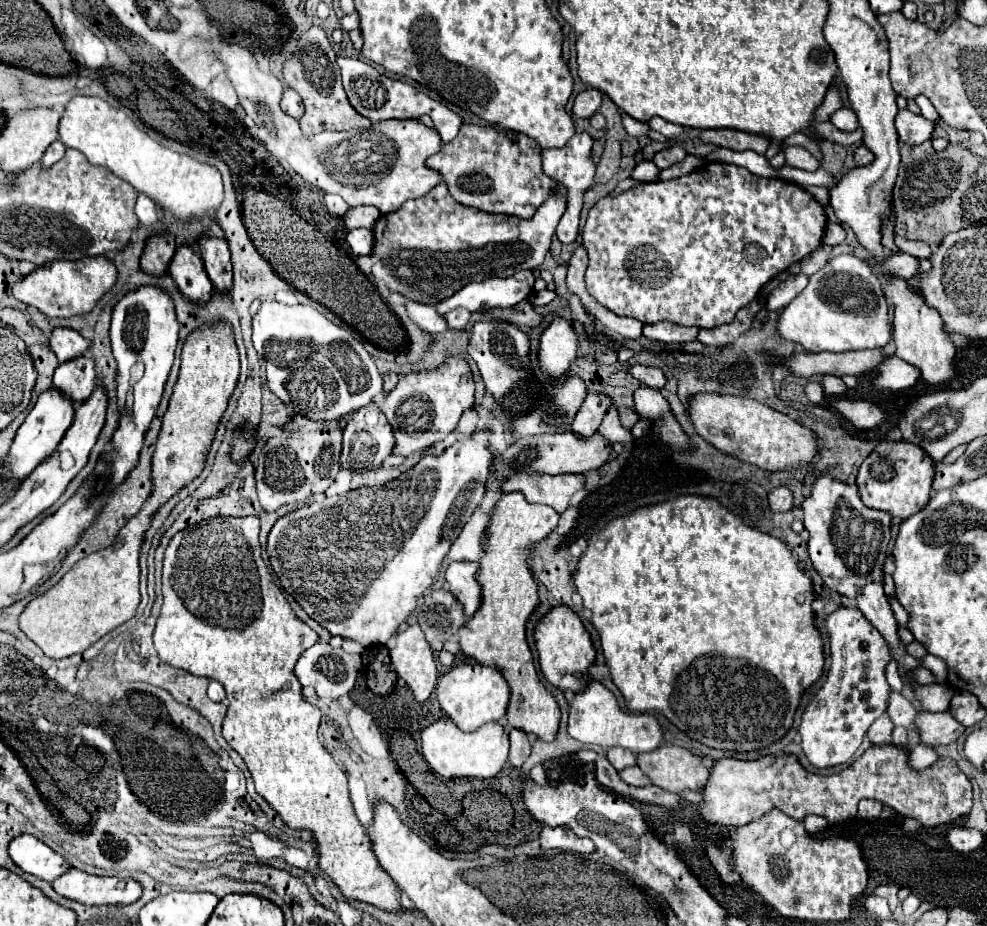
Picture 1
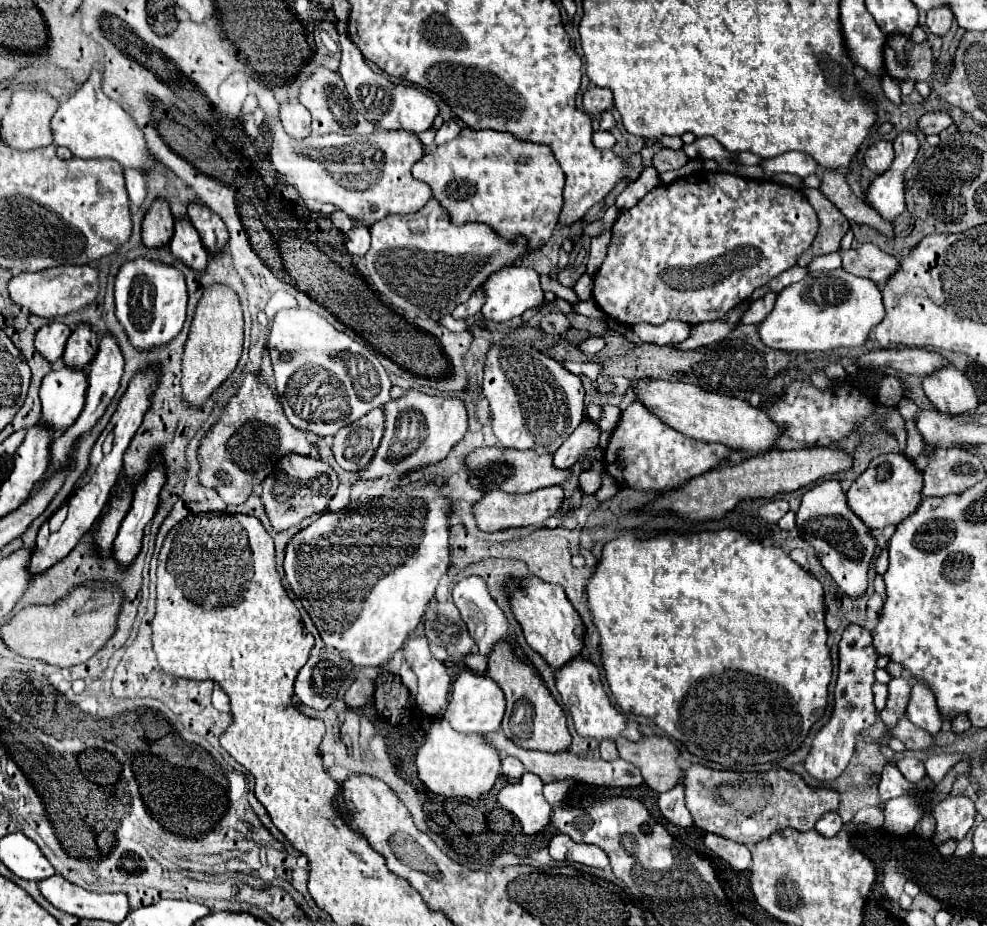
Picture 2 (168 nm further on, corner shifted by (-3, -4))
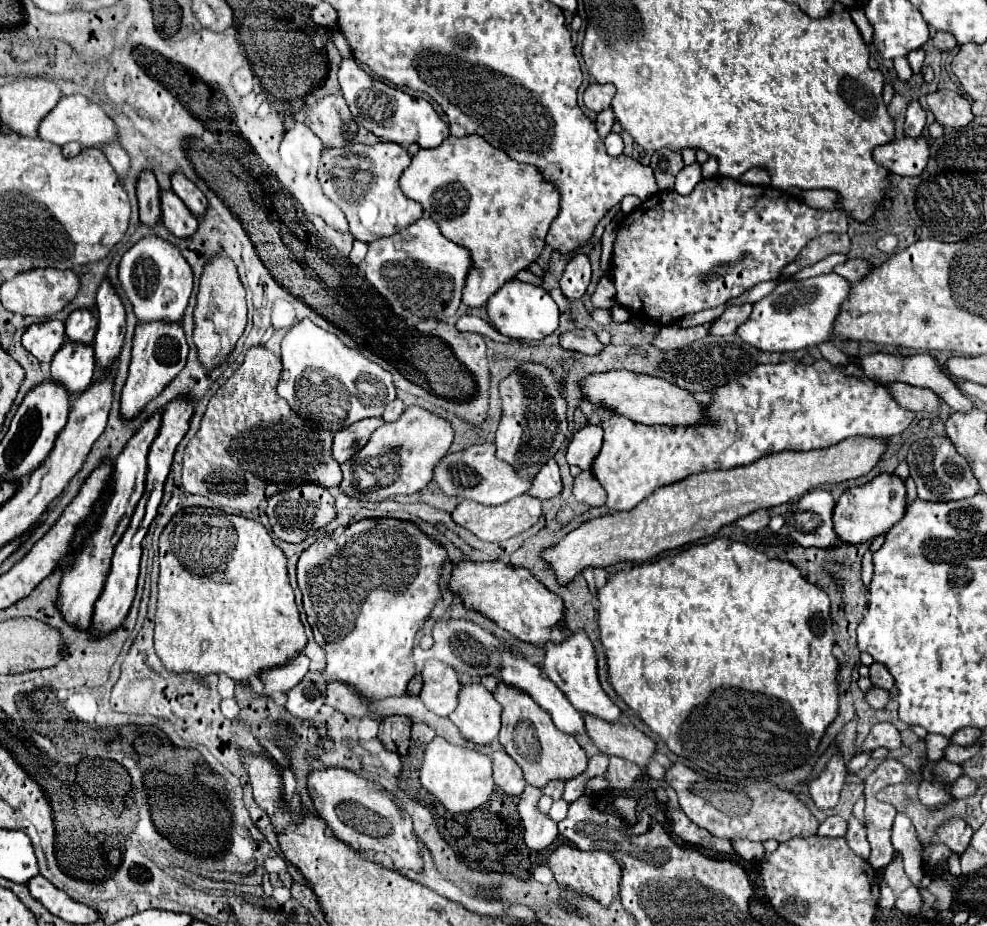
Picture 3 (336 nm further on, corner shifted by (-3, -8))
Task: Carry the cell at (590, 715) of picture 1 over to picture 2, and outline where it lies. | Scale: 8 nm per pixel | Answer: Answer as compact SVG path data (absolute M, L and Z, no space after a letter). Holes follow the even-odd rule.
M581 653L575 655L575 659L571 659L567 665L563 665L555 673L555 681L557 681L557 689L563 697L563 703L569 709L569 713L573 717L573 723L577 727L577 733L581 737L593 737L593 739L625 737L629 741L639 741L641 739L639 723L635 719L625 717L615 705L611 705L607 693L603 691L603 683L599 679L599 669L589 659L585 659Z

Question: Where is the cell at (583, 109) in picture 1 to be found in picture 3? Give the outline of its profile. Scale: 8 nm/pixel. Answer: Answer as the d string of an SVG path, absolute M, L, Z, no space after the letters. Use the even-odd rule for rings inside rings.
M591 83L585 93L583 93L583 101L585 107L589 107L591 111L605 111L611 107L611 99L615 95L615 87L613 85L599 85L599 83Z

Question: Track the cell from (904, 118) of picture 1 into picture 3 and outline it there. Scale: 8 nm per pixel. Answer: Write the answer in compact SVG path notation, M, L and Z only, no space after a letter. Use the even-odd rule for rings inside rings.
M935 91L929 95L929 109L941 127L961 129L971 119L971 103L955 91Z

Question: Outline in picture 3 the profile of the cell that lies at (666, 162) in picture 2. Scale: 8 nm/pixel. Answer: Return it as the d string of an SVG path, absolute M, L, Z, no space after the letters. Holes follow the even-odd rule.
M659 149L651 155L651 169L655 173L655 179L657 179L657 185L661 191L673 189L675 177L683 167L685 167L685 163L681 159L681 153L677 153L677 151Z

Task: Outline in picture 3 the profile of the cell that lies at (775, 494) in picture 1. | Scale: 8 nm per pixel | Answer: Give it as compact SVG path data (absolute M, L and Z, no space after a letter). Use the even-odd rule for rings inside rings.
M759 509L759 511L755 511L755 513L745 515L743 519L735 521L735 523L737 523L739 527L743 527L745 531L759 531L759 529L763 529L763 527L769 525L769 513L763 511L763 509Z

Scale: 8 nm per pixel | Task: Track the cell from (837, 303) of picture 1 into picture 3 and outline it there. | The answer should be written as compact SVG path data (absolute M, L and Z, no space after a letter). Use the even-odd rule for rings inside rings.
M827 273L801 281L785 281L771 295L753 305L751 317L737 329L737 335L761 351L797 351L819 345L833 337L835 319L843 301L849 297L851 285L837 273Z

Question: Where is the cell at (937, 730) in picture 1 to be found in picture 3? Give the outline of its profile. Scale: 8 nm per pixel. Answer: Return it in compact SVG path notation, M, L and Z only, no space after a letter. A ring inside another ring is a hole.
M877 723L871 733L867 735L863 747L865 751L875 751L879 747L887 747L887 749L899 749L903 745L901 741L901 733L895 725L891 723Z

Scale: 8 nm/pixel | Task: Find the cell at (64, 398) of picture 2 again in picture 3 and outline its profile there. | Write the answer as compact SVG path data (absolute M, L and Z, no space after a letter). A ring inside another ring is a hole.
M65 341L51 361L51 381L59 383L71 399L79 397L93 381L95 359L91 345Z

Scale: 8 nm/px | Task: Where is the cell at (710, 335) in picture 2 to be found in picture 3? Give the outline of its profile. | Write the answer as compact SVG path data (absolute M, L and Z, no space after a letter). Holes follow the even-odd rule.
M661 325L661 333L659 337L653 339L653 345L661 351L681 349L699 339L705 339L707 335L709 335L709 325L697 325L697 327L687 327L687 329L679 325Z

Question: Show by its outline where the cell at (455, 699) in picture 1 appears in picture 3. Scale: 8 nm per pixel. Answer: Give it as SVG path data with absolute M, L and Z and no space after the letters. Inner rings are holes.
M469 683L459 691L459 703L449 719L459 727L463 737L475 743L493 743L501 727L501 711L503 707L491 691L481 683Z

